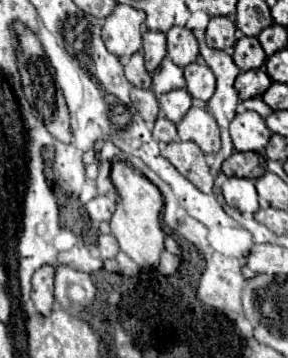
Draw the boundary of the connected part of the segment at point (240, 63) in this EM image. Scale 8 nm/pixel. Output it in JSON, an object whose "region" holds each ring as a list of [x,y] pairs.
{"region":[[[241,35],[235,43],[235,53],[233,53],[233,61],[241,71],[249,71],[249,69],[259,69],[265,63],[267,55],[259,43],[257,37],[247,37]]]}

